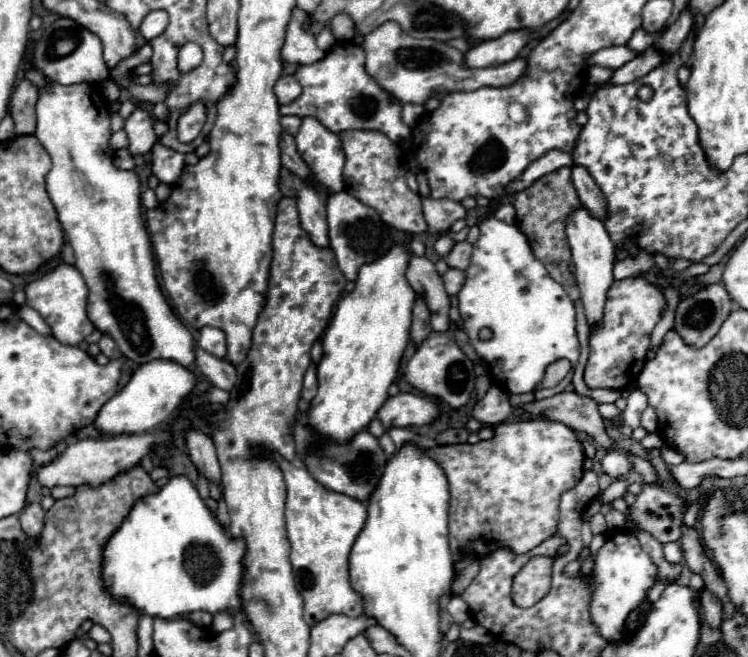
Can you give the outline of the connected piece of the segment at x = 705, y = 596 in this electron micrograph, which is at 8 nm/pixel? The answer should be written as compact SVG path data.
M703 589L699 593L699 601L701 601L701 607L705 611L705 619L711 627L719 627L721 623L721 601L717 597L711 595L711 591Z

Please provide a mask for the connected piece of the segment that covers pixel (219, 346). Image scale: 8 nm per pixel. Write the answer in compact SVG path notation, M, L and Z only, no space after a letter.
M203 327L197 345L203 347L205 351L209 351L215 357L221 357L223 359L227 355L227 341L225 341L225 333L221 329Z

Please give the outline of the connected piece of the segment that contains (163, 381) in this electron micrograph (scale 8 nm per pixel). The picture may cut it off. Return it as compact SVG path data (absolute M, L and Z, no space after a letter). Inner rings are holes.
M155 359L155 361L143 363L131 375L129 383L101 407L95 419L95 427L109 435L149 431L155 425L167 421L173 409L177 409L185 401L185 397L189 397L195 385L197 385L197 375L185 365L179 365L167 359Z

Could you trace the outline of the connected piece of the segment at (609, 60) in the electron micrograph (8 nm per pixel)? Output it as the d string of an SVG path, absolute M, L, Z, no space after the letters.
M619 45L619 47L601 49L601 51L593 53L593 55L589 55L587 65L601 65L601 67L607 67L607 69L613 69L615 71L615 69L623 67L625 63L629 63L635 57L637 57L635 51L631 51L625 45Z

